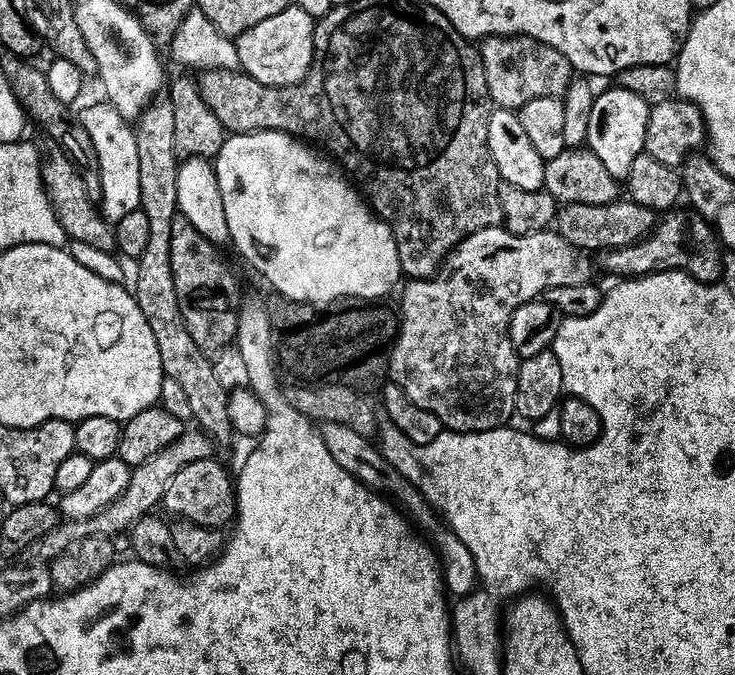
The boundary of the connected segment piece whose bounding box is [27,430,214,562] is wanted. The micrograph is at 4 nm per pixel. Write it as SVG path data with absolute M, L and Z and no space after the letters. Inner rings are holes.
M186 430L177 440L170 442L170 446L158 450L158 454L154 454L154 458L146 458L146 462L135 465L130 474L130 482L126 482L126 490L122 490L122 494L118 494L118 498L114 498L114 502L110 502L110 506L98 510L98 514L85 520L64 520L56 524L54 530L50 530L50 534L42 534L42 538L38 538L38 542L29 546L27 555L36 562L51 562L57 560L71 544L78 542L78 538L83 536L115 538L127 533L132 525L137 524L143 516L149 515L153 510L161 507L166 494L166 486L170 486L174 474L178 474L178 470L182 470L182 466L190 466L190 462L206 460L213 455L214 441L211 437L204 431L193 431Z

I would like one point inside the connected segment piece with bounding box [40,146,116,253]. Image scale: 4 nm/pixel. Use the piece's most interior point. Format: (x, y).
(81, 219)

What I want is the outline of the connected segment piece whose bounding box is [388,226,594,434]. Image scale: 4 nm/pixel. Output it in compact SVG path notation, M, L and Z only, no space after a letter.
M497 226L495 228L487 228L486 230L478 230L474 234L470 234L449 252L448 257L441 264L439 272L434 273L432 276L427 276L425 280L409 279L407 281L408 285L405 286L404 293L400 296L400 308L398 307L396 343L392 345L392 357L388 360L388 376L391 383L397 384L402 390L406 390L406 398L410 398L410 402L415 402L417 406L422 406L422 410L430 410L430 414L438 414L438 418L444 423L447 431L463 432L465 434L495 433L497 431L495 428L502 427L508 419L513 418L516 411L515 391L518 385L518 370L521 357L517 356L508 333L510 318L514 314L514 310L518 310L518 306L522 306L526 302L537 299L547 288L593 283L592 264L594 268L594 260L591 255L585 254L581 249L574 246L570 246L570 242L566 242L566 238L562 238L554 230L519 236L509 232L503 226Z

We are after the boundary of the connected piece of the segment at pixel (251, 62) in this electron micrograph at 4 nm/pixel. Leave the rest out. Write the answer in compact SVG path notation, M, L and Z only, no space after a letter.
M295 2L286 10L262 18L258 26L250 26L241 36L235 37L238 52L239 71L266 86L290 86L302 82L312 65L314 54L314 18L306 14Z

